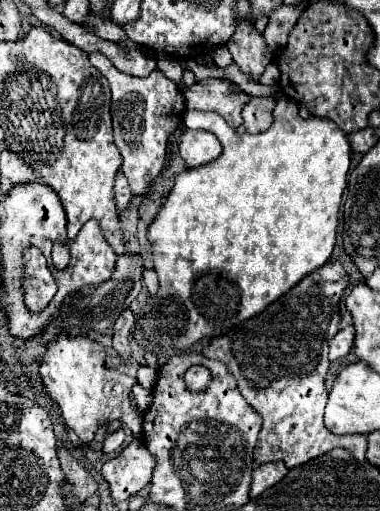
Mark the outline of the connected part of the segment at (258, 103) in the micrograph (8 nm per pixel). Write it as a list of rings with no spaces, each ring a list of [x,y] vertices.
[[[250,97],[242,109],[242,119],[246,133],[262,133],[272,125],[272,111],[278,103],[278,97]]]

